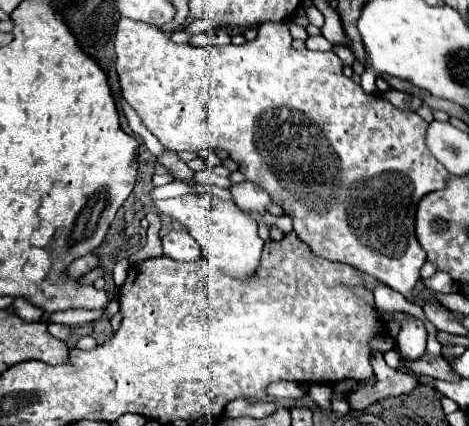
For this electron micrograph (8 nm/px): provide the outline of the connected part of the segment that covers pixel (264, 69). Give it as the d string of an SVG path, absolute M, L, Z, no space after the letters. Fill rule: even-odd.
M119 19L117 35L115 35L115 53L117 53L117 73L123 89L125 101L137 111L143 125L161 141L165 149L171 149L175 153L181 151L201 151L201 149L225 149L229 157L239 165L239 171L247 177L247 181L253 181L255 185L263 187L275 205L283 207L287 215L293 217L293 229L297 231L299 239L305 241L311 251L323 259L339 261L357 267L359 271L375 277L377 281L385 283L387 287L399 291L401 295L409 297L415 289L415 283L421 281L419 271L423 263L427 261L425 249L419 245L415 235L415 211L417 203L433 191L445 189L449 181L447 169L435 161L431 155L425 135L427 135L427 123L413 111L401 111L393 107L387 99L381 95L367 95L361 85L353 83L349 77L343 75L343 63L333 51L309 51L309 49L293 49L293 37L289 35L289 29L285 23L267 23L259 27L259 35L255 41L247 41L243 45L227 45L227 47L193 47L189 43L179 45L171 39L169 33L161 31L153 25L143 25L141 21L131 19Z

